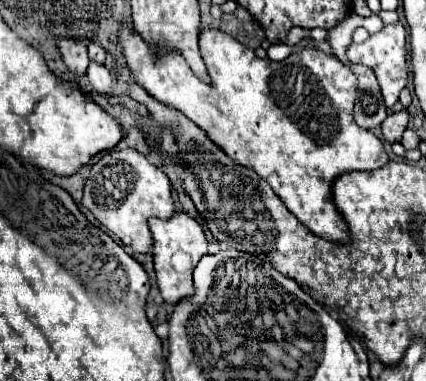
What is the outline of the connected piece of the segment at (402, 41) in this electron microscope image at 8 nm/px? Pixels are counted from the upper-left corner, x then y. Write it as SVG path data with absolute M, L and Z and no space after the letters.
M400 22L388 24L380 32L372 34L368 40L364 40L362 44L356 44L356 42L350 44L348 60L360 62L374 70L374 74L380 82L380 88L382 88L384 102L388 108L392 108L398 102L398 94L408 84L408 58L406 58L406 30L404 30L404 26Z

